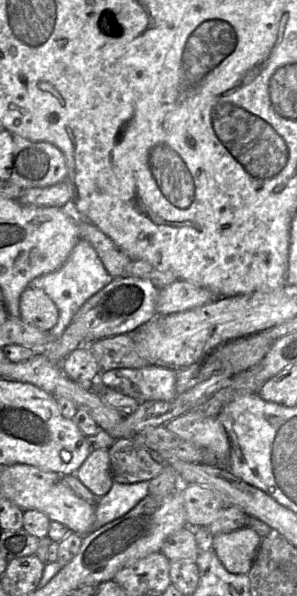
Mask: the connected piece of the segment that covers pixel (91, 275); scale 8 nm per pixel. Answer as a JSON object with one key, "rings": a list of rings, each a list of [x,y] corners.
{"rings":[[[80,240],[76,244],[61,268],[33,279],[28,287],[44,291],[56,304],[59,311],[56,325],[48,332],[51,339],[58,339],[69,326],[79,308],[94,294],[108,285],[111,279],[112,277],[104,268],[97,252],[85,240]]]}

